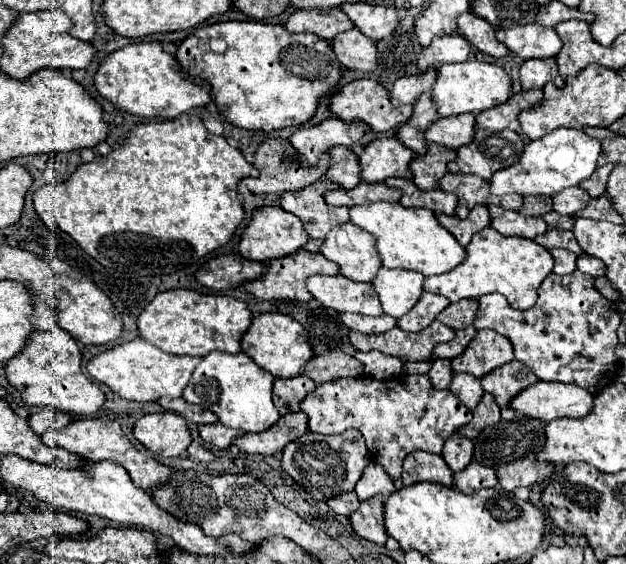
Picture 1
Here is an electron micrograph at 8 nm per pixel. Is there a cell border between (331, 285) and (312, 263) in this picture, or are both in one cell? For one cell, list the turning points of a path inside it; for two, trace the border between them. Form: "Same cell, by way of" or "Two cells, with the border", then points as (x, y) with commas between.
Two cells, with the border (313, 299), (313, 295), (308, 291), (306, 285), (306, 281), (311, 276), (336, 276), (340, 273)

